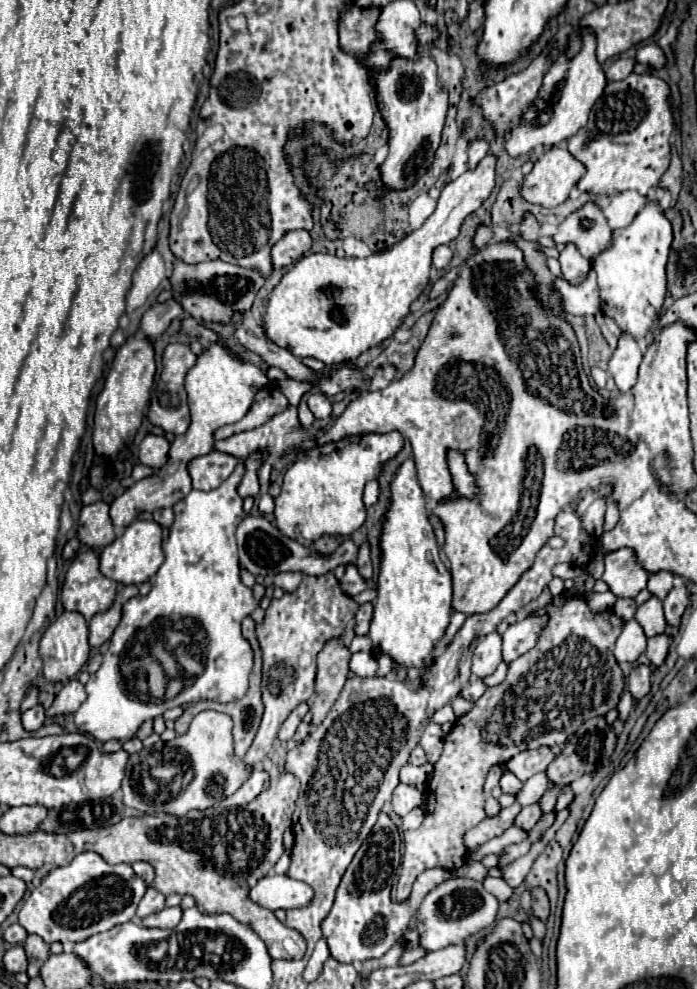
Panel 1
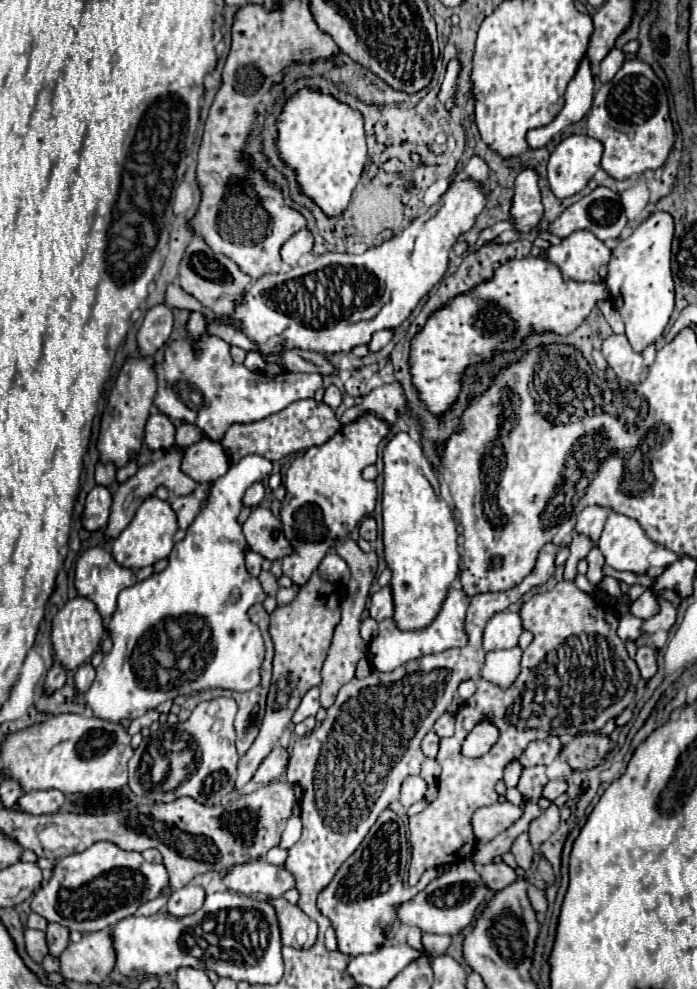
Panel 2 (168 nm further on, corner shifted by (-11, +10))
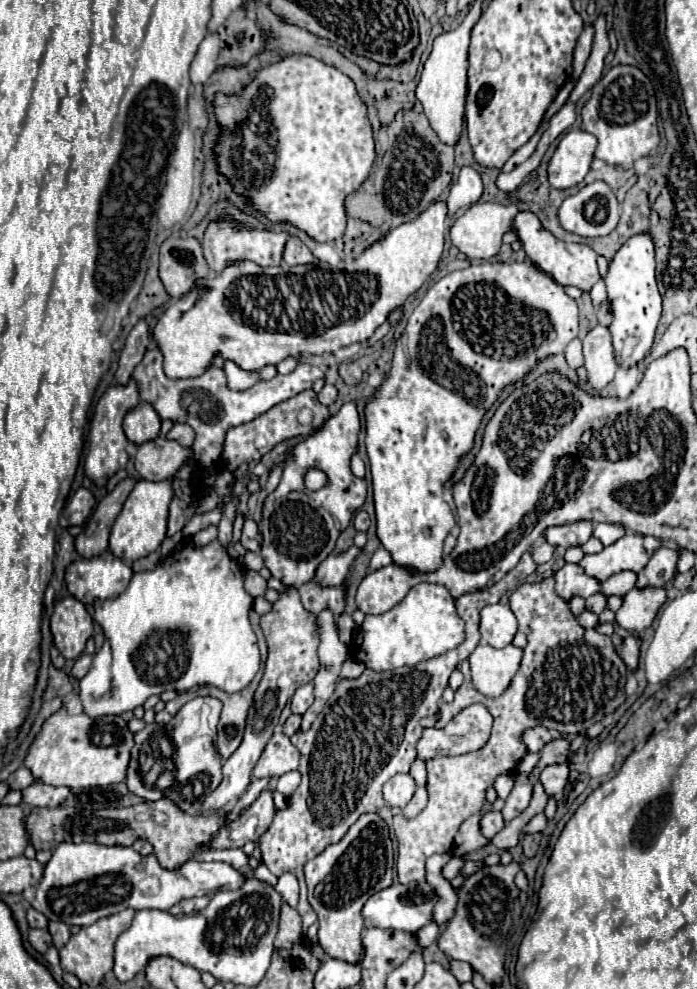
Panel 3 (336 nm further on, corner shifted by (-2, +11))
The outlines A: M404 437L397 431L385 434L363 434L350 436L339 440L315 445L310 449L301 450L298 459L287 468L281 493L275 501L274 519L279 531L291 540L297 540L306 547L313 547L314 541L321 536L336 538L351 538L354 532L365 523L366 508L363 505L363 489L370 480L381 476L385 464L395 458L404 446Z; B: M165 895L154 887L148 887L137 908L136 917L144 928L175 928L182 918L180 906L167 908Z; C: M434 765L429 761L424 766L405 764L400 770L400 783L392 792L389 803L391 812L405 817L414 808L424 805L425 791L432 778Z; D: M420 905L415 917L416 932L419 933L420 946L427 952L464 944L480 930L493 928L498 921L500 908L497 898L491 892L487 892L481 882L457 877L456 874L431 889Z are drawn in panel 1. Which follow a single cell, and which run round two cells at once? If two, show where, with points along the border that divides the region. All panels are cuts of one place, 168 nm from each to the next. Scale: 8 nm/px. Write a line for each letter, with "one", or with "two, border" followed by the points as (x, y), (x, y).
A: one
B: two, border (166, 907), (152, 913), (138, 920)
C: two, border (400, 783), (409, 783), (424, 794)
D: one

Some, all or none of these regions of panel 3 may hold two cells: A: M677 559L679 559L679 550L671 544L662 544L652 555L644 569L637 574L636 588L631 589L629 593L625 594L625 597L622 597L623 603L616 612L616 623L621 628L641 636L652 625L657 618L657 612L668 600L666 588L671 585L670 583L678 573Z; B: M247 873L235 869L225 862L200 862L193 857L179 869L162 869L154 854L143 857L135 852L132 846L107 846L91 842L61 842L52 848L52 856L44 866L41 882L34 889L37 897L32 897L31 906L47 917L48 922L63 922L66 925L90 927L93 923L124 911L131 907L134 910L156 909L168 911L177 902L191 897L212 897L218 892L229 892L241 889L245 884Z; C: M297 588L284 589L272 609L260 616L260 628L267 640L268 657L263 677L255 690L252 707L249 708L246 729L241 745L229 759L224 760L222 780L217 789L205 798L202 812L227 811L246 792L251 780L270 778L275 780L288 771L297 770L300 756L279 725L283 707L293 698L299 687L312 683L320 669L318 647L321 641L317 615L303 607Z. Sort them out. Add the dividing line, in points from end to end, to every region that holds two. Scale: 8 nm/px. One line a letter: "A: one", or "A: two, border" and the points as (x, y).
A: two, border (636, 588), (651, 587), (665, 588)
B: one
C: two, border (277, 726), (251, 770), (251, 779)

